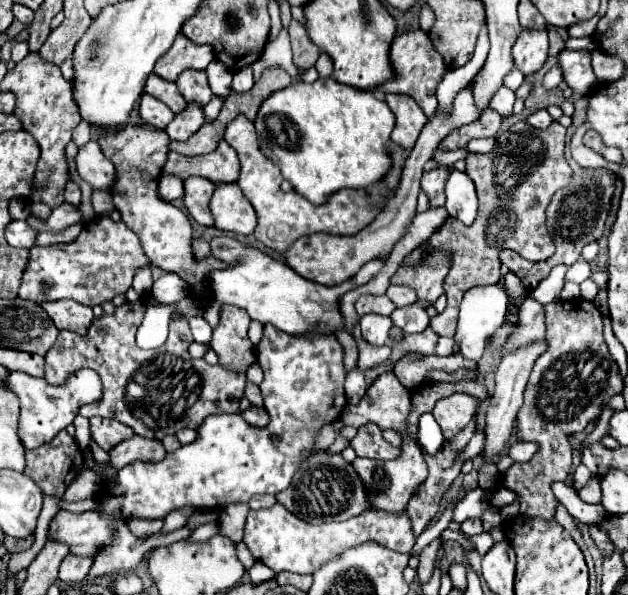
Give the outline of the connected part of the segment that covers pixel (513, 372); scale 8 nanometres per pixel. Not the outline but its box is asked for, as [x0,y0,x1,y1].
[482,340,548,456]

